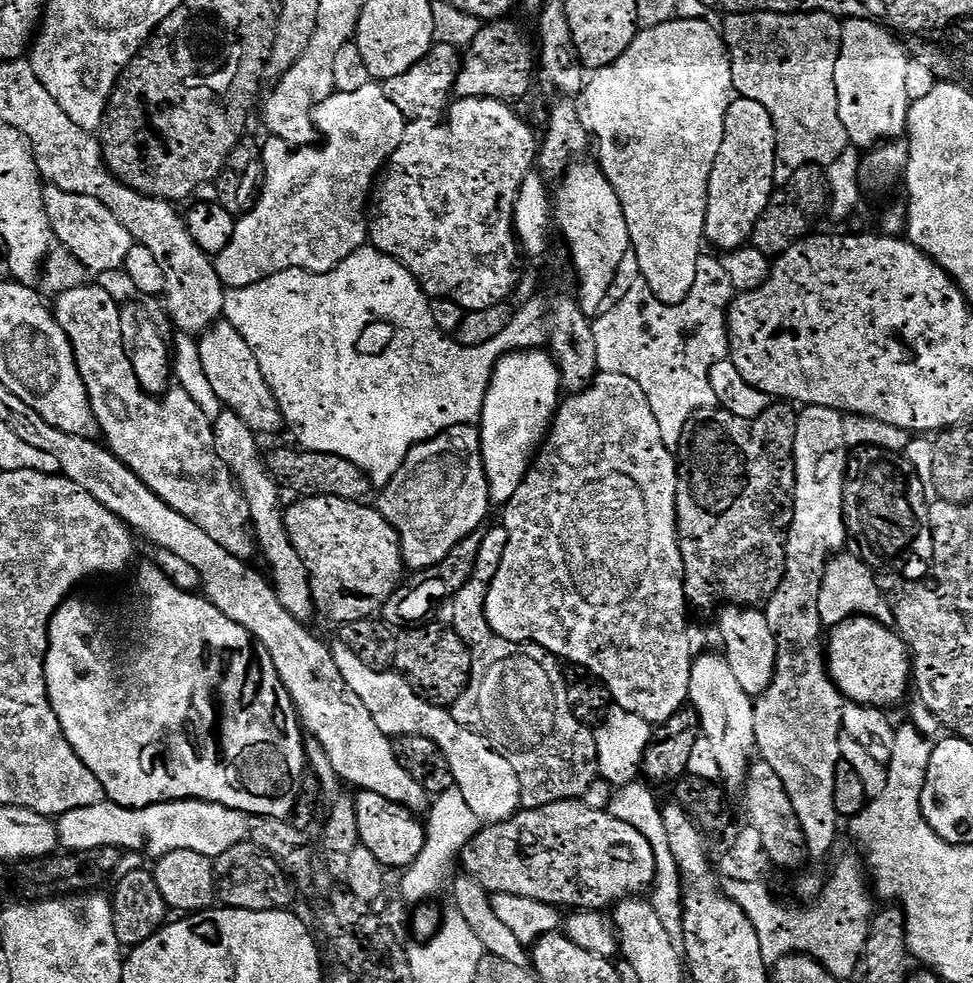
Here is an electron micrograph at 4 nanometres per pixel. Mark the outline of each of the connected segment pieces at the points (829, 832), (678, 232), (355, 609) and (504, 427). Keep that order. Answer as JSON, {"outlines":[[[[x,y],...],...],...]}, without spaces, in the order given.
{"outlines":[[[[814,406],[813,408],[805,407],[796,418],[796,433],[794,434],[794,458],[796,459],[796,497],[792,500],[792,529],[788,531],[788,558],[786,560],[786,570],[782,582],[778,586],[778,590],[773,594],[772,599],[766,605],[766,615],[770,626],[776,635],[776,673],[772,679],[772,685],[767,688],[764,695],[755,701],[756,705],[756,745],[759,755],[762,757],[763,763],[770,765],[774,770],[774,774],[778,774],[778,778],[782,778],[782,782],[786,786],[786,794],[790,794],[790,802],[794,802],[794,812],[798,814],[798,820],[802,822],[802,828],[808,839],[808,851],[813,857],[824,856],[836,844],[836,831],[839,830],[842,824],[842,818],[836,813],[834,806],[834,774],[838,770],[842,759],[840,754],[840,737],[844,723],[842,722],[842,714],[844,713],[845,699],[839,689],[836,688],[836,683],[832,680],[831,674],[828,672],[826,663],[826,644],[820,640],[820,631],[822,625],[820,623],[820,611],[818,610],[818,598],[822,590],[822,580],[824,571],[829,560],[837,555],[845,547],[848,540],[848,527],[844,524],[844,477],[848,475],[848,457],[850,455],[850,445],[848,443],[848,429],[846,420],[841,413],[834,411],[833,408],[823,408],[822,406]]],[[[677,18],[670,22],[662,22],[662,26],[654,26],[637,31],[634,42],[610,66],[597,68],[587,77],[586,87],[582,93],[583,111],[586,113],[586,124],[594,137],[594,144],[600,147],[598,163],[606,174],[610,186],[618,194],[618,202],[622,202],[622,214],[628,227],[628,243],[631,255],[636,256],[636,264],[640,267],[639,279],[645,280],[654,290],[654,298],[663,304],[680,304],[694,290],[694,278],[698,278],[698,258],[705,251],[706,206],[708,205],[708,187],[710,186],[710,170],[714,170],[714,158],[718,158],[718,150],[722,150],[722,138],[726,126],[726,114],[734,99],[732,87],[732,63],[728,57],[728,47],[719,27],[716,28],[708,20],[683,20]]],[[[305,496],[297,501],[297,504],[287,505],[284,521],[294,548],[298,550],[302,562],[306,562],[312,603],[316,605],[317,613],[333,620],[336,626],[375,617],[385,602],[396,593],[406,572],[400,539],[394,526],[390,526],[390,522],[386,522],[386,518],[382,518],[375,507],[364,502],[329,496]]],[[[547,351],[510,352],[496,363],[478,421],[493,505],[508,504],[518,486],[522,486],[522,478],[526,478],[538,449],[545,443],[556,410],[562,403],[560,392],[560,371]]]]}

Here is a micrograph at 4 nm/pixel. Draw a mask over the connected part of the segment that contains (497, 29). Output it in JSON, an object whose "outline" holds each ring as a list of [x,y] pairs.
{"outline":[[[512,18],[493,20],[481,27],[480,33],[470,42],[463,53],[460,62],[460,73],[456,83],[455,95],[459,99],[490,98],[505,102],[517,102],[532,88],[532,74],[534,78],[534,44],[524,37],[524,32],[512,21]]]}

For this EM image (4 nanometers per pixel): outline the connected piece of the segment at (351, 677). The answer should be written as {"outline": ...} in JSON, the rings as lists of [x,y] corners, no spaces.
{"outline":[[[339,638],[333,639],[330,647],[346,686],[350,686],[350,690],[354,690],[358,698],[362,698],[362,706],[370,710],[374,722],[378,722],[378,730],[382,730],[390,738],[430,738],[430,742],[440,747],[442,754],[446,754],[450,762],[455,787],[460,788],[470,810],[480,821],[485,825],[501,824],[521,811],[518,774],[514,774],[514,766],[510,766],[510,762],[506,762],[506,758],[502,758],[502,754],[488,741],[483,740],[477,732],[454,722],[447,707],[426,702],[399,672],[366,666],[366,662],[362,662],[362,658],[358,658],[358,654],[354,654],[354,650],[346,647]]]}

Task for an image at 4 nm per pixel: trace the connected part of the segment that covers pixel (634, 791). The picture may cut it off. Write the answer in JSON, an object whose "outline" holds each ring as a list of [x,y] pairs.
{"outline":[[[640,780],[621,785],[615,792],[614,798],[608,805],[608,811],[619,821],[627,822],[634,826],[648,842],[655,856],[656,880],[650,894],[650,903],[655,913],[662,919],[662,924],[668,933],[677,935],[683,931],[683,876],[680,867],[674,860],[674,854],[670,850],[670,838],[667,837],[666,824],[660,801],[654,796],[654,791],[647,783],[642,784]]]}

